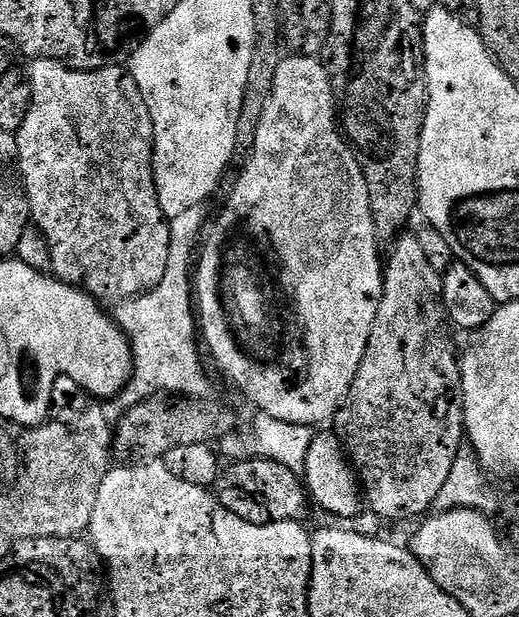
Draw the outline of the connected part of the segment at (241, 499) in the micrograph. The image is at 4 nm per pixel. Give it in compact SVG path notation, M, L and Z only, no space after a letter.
M248 459L231 462L221 472L216 484L218 500L236 517L253 523L301 520L308 504L308 492L303 480L292 471L272 459Z

